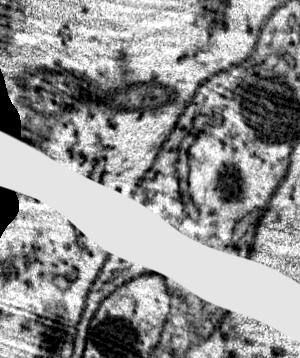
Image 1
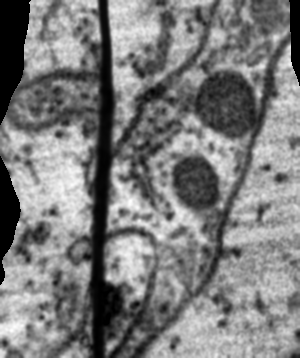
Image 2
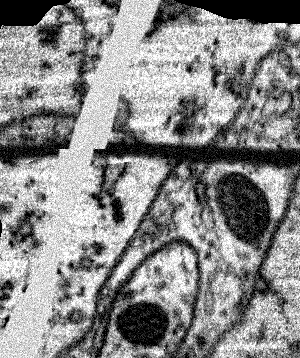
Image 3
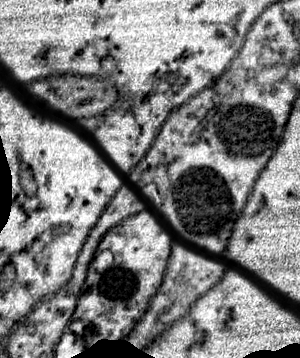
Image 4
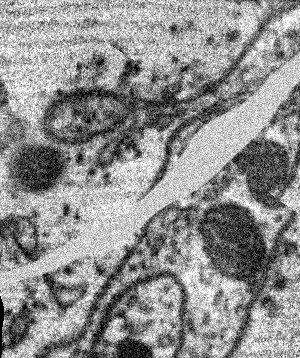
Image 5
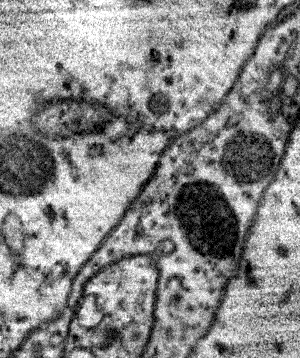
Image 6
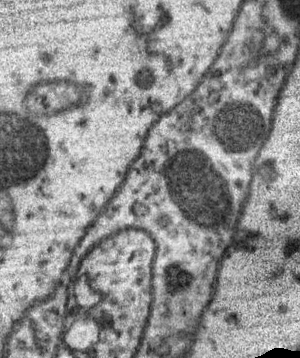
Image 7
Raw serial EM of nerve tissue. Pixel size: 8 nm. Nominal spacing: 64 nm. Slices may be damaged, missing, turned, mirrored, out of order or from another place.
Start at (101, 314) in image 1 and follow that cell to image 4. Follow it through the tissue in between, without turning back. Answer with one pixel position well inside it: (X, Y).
(112, 303)

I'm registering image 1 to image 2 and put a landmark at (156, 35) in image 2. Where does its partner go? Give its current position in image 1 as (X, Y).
(205, 35)

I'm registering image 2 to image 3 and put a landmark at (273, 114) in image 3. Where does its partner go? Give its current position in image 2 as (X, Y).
(235, 46)

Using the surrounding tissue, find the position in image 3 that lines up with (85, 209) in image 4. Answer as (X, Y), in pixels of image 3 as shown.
(100, 250)

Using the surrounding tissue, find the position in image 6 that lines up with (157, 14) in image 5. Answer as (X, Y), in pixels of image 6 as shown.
(158, 31)

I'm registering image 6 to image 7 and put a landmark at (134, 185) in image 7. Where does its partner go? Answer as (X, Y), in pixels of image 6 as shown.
(141, 210)

